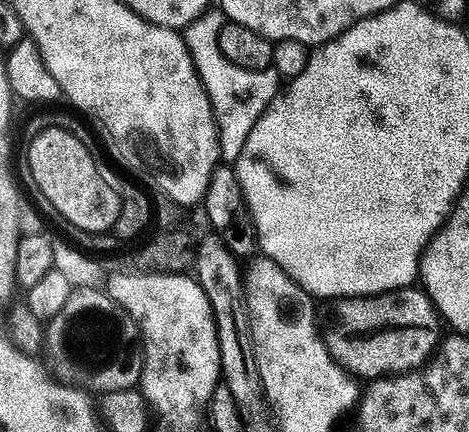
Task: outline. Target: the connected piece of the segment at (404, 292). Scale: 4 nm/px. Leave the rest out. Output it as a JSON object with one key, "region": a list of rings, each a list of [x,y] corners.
{"region":[[[411,285],[384,295],[363,295],[340,299],[333,304],[334,316],[330,319],[330,328],[324,331],[326,348],[342,370],[351,376],[382,377],[395,372],[395,364],[406,363],[400,359],[400,351],[396,347],[386,347],[388,337],[384,339],[384,331],[396,329],[440,329],[440,316],[434,302],[426,296],[425,290]]]}

